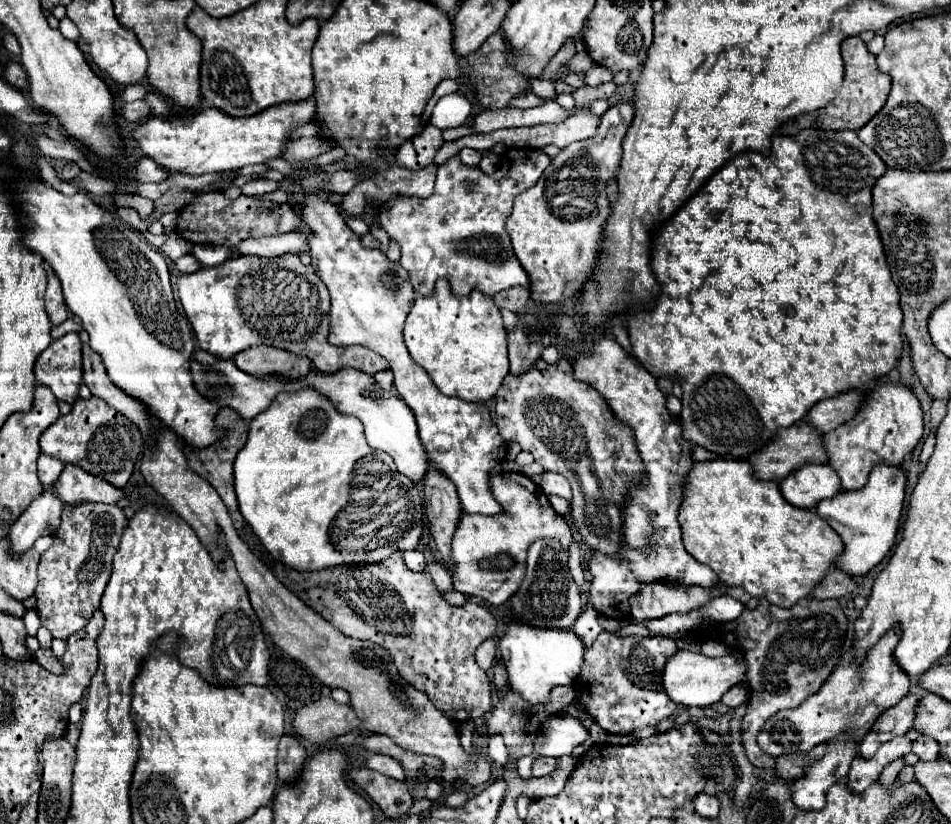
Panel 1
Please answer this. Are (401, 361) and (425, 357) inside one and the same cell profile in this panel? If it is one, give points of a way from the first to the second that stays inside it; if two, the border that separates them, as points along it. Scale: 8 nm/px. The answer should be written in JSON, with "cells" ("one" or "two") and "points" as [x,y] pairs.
{"cells":"two","points":[[406,321],[403,328],[403,338],[412,359],[422,369],[426,370],[426,373],[430,375],[432,381],[436,384],[436,387],[443,393]]}

